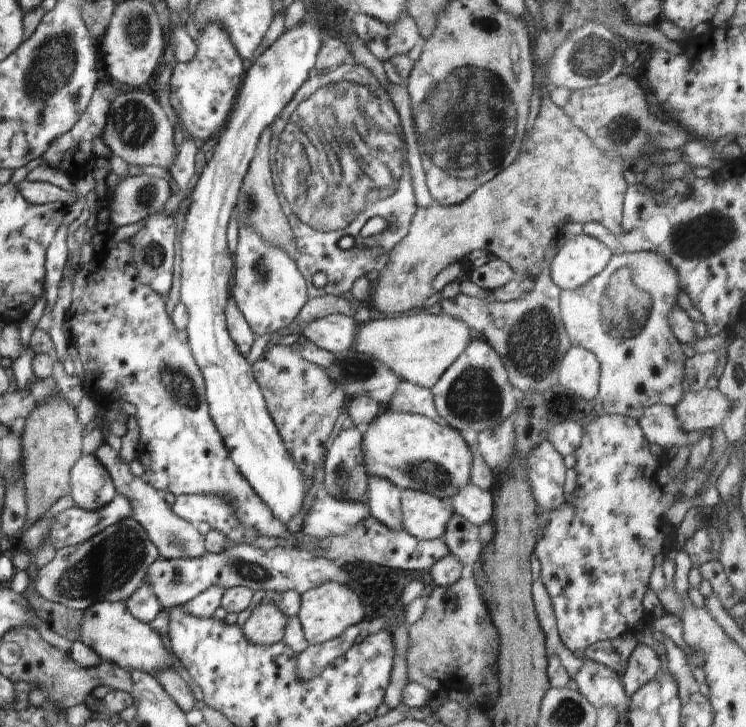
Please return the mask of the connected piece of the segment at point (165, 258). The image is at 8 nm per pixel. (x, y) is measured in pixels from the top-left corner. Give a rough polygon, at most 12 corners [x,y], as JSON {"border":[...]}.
{"border":[[154,212],[132,238],[138,280],[167,296],[176,227]]}

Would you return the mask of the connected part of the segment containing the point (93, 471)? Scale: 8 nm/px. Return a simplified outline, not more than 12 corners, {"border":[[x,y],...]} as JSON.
{"border":[[96,455],[70,470],[77,507],[100,510],[116,493]]}

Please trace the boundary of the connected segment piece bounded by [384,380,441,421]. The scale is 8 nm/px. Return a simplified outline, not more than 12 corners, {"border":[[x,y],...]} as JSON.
{"border":[[404,380],[384,408],[441,421],[431,389]]}

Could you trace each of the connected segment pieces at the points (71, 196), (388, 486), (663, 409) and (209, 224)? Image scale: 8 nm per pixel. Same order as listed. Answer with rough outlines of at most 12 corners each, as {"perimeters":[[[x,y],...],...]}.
{"perimeters":[[[24,179],[16,188],[31,205],[78,200],[74,190]],[[368,475],[370,515],[390,530],[402,530],[401,490]],[[650,406],[638,418],[648,442],[663,449],[693,444],[671,406]],[[323,18],[249,68],[180,234],[188,346],[230,460],[282,524],[306,480],[226,326],[226,230]]]}

